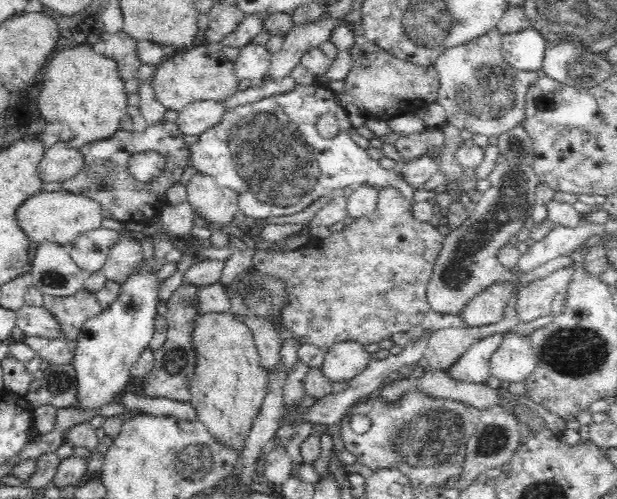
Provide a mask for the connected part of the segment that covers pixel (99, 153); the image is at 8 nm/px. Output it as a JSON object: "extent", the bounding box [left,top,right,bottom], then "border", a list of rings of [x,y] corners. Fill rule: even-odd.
{"extent":[61,121,189,223],"border":[[[162,121],[148,125],[142,132],[118,130],[107,139],[84,145],[79,149],[83,165],[76,176],[63,182],[61,190],[72,195],[89,198],[100,205],[103,218],[113,218],[123,223],[136,221],[146,223],[152,216],[159,215],[168,206],[166,192],[181,180],[189,159],[184,134],[175,122]],[[144,151],[156,151],[166,157],[168,168],[152,183],[143,184],[129,170],[131,156]]]}

